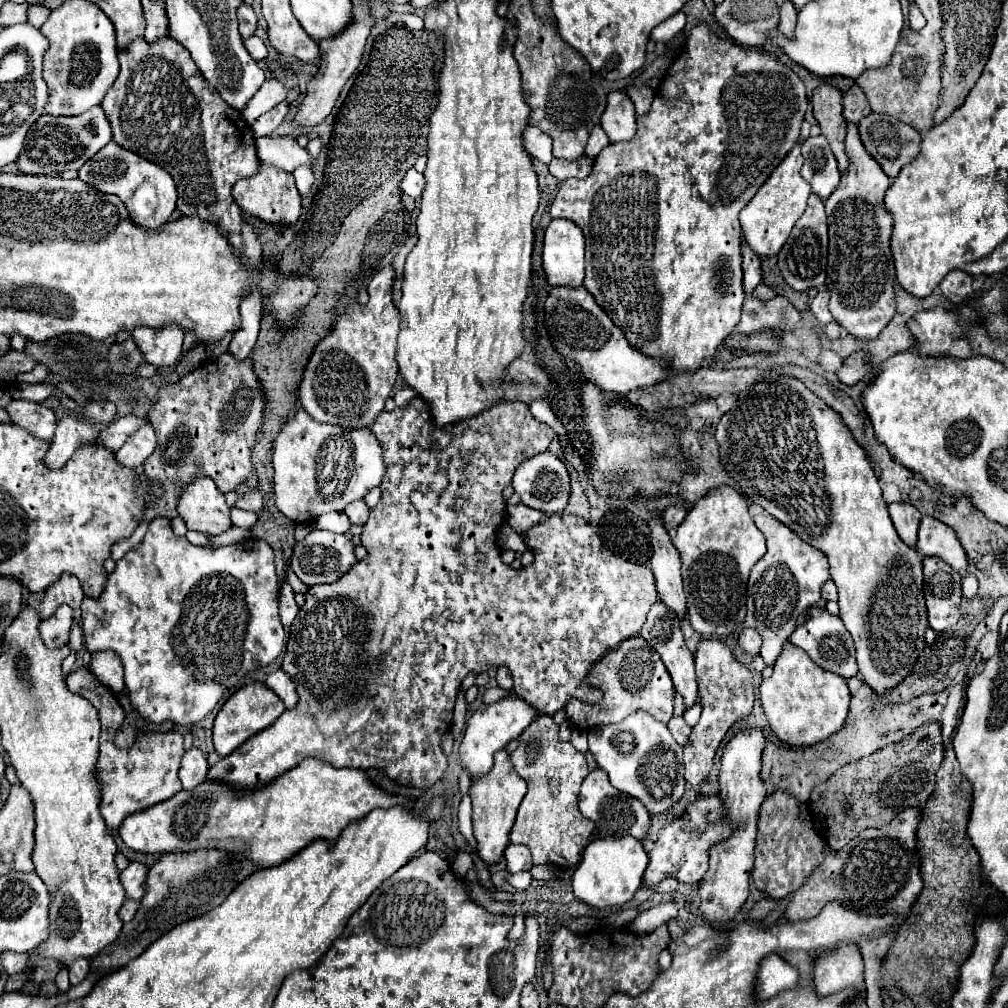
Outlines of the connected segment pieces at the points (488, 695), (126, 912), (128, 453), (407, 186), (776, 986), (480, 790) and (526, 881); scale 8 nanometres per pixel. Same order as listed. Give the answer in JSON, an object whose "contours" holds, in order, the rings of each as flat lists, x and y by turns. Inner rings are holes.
{"contours":[[[491,687,491,689,485,689,485,693,483,693,483,703,485,703,485,705,489,705,489,703,499,701,501,697,509,697,512,695,513,694,510,691,501,689,501,687]],[[127,899,125,903,123,903,123,907,119,909,121,911,121,921,123,923,129,923,131,919,133,919,133,915,135,915,135,911,139,909,139,901,133,901,133,899]],[[147,423,137,433,133,433,119,451,115,451,115,457,121,465,135,469,143,465,143,461,155,451,155,447,157,447,157,437,151,423]],[[409,169,405,173,403,181,401,181,401,189,409,197,415,197,415,199,421,197,421,193,425,189,425,177,423,177,423,173,419,173,417,169]],[[769,955,765,957,765,961,761,961,761,967,757,971,755,995,757,999,771,999,779,991,795,987,797,979,799,977,795,967,791,967,787,961,783,961,777,955]],[[505,751,495,753,495,765,489,773,473,779,469,789,473,803,473,835,477,839,477,855,485,863,493,865,501,861,503,851,509,845,509,831,515,823,515,815,525,793,527,793,527,783,517,773,513,773,513,765]],[[529,871,515,873,515,875,511,875,511,879,509,879,509,883,511,883,515,889,527,889,527,887,531,885,531,881,533,881,533,877,531,877]]]}

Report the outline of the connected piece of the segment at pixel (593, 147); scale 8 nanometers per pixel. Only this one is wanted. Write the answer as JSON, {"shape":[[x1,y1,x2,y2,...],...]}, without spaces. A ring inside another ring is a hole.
{"shape":[[599,124,595,125,593,133,590,133,589,143,587,143,587,147,585,147,585,155,587,155,589,159,595,159,595,157,599,155,599,151,601,151,607,143,609,143,609,139,607,139,607,135,603,133,601,126]]}

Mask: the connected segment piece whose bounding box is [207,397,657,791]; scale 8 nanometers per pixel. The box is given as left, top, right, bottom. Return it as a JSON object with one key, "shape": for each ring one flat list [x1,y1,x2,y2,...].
{"shape":[[415,397,407,407,397,407,395,411,387,413,383,411,373,427,371,433,379,439,379,445,383,449,383,461,385,461,385,475,381,487,381,499,371,509,369,521,363,525,361,541,367,547,369,555,347,573,347,577,341,577,337,583,331,585,313,585,305,593,305,605,299,609,293,629,289,633,287,641,287,653,283,659,283,671,291,675,291,679,297,685,299,703,293,709,287,709,271,727,263,729,249,741,245,741,239,749,235,749,231,755,223,757,219,763,209,767,207,779,227,783,233,791,255,791,277,779,279,775,287,773,289,769,297,767,305,757,321,759,333,767,353,767,353,769,385,769,391,779,397,783,409,785,409,787,421,787,429,789,435,785,435,781,445,773,447,769,447,757,441,751,441,737,449,731,449,723,453,721,453,707,459,693,461,681,469,673,485,673,489,667,507,665,511,669,511,675,515,679,515,693,529,701,541,715,553,715,555,711,563,709,565,703,571,697,577,697,585,701,591,685,583,683,591,667,601,661,603,655,607,655,611,649,615,649,625,639,637,635,645,623,645,617,649,613,649,607,657,601,655,593,655,581,651,569,645,565,637,565,631,561,621,559,619,555,611,553,599,539,599,535,593,531,589,521,585,521,579,515,547,515,539,525,535,525,526,533,527,545,533,551,535,559,529,567,523,569,511,569,501,561,501,551,497,547,497,531,501,523,505,521,505,503,503,503,503,489,511,483,511,477,517,469,517,465,523,459,529,459,537,453,543,453,549,443,555,437,555,431,537,421,531,411,527,409,527,403,521,401,503,401,491,409,485,409,473,419,449,425,445,429,435,429,429,413,429,405]]}

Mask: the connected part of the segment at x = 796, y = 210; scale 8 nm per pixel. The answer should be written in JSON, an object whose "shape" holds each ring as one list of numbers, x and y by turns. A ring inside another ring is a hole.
{"shape":[[795,145,791,153,783,159,783,165,771,173,771,177,765,181,765,185,759,189,759,193,747,203,747,207,741,211,741,237,743,241,757,253,757,255,777,255,779,249,785,245,787,237,791,235,791,229,795,221,803,215,803,209,807,205,807,197,811,193,809,183,801,177,801,147]]}

